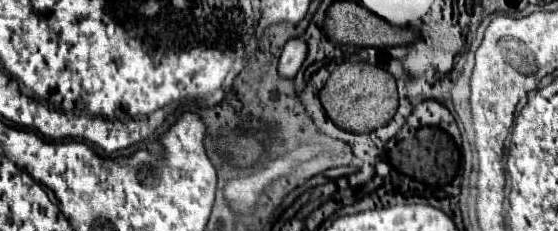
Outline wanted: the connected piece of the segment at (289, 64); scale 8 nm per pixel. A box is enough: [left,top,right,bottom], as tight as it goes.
[278,40,306,80]

